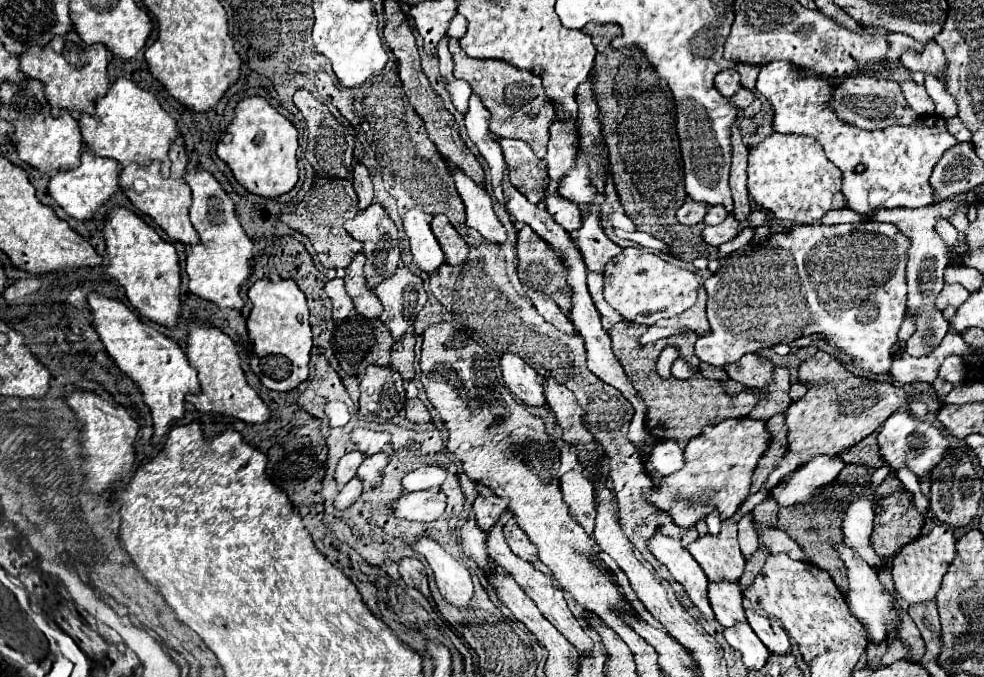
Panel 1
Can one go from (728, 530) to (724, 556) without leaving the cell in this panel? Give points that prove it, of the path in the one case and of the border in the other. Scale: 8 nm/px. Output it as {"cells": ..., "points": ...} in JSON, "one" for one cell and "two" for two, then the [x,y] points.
{"cells":"one","points":[[722,555]]}

